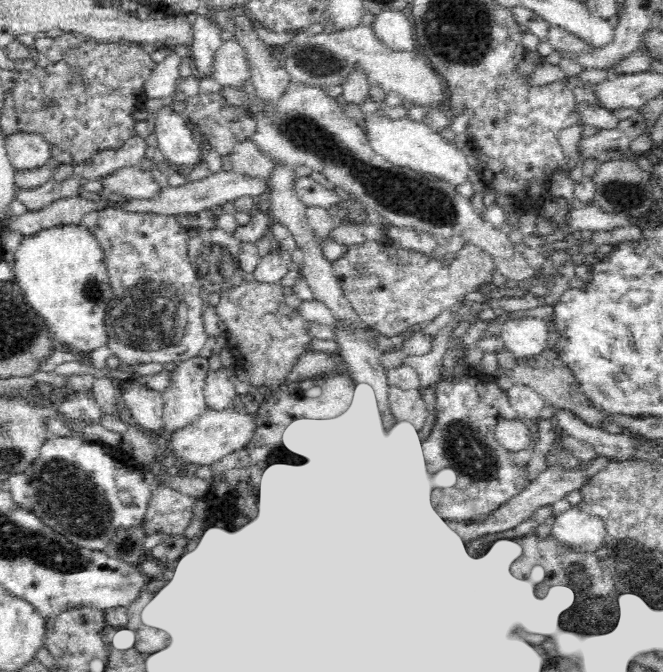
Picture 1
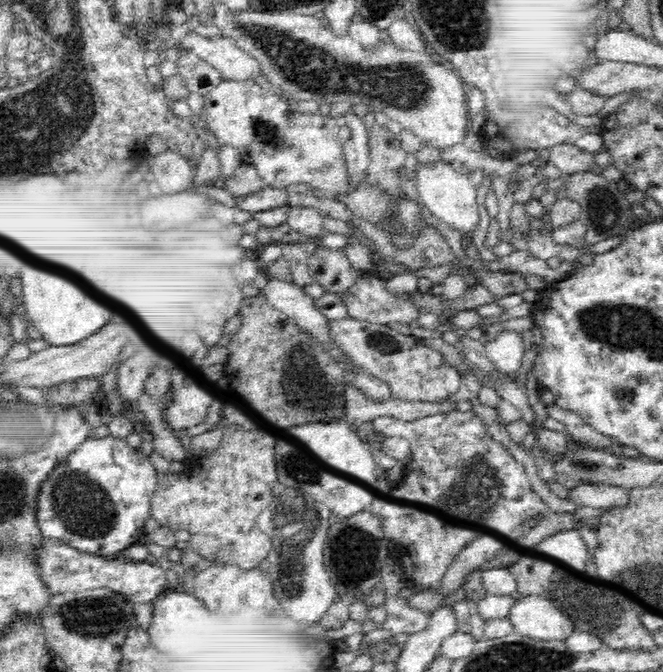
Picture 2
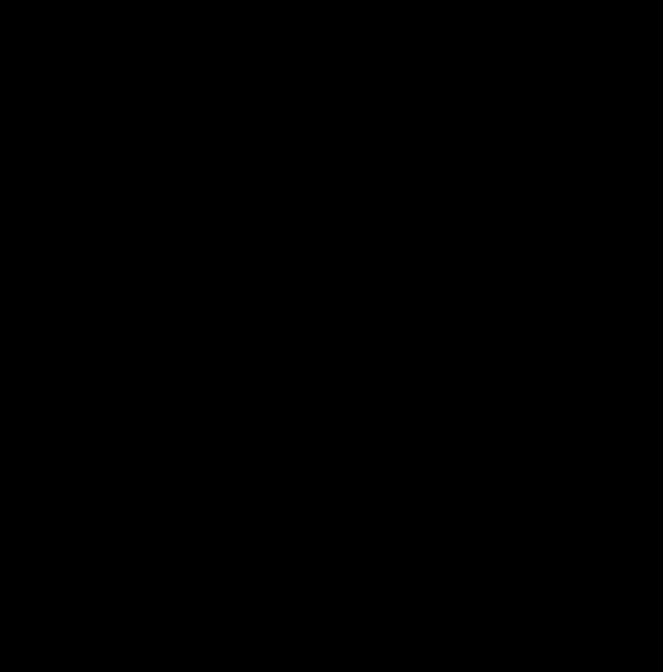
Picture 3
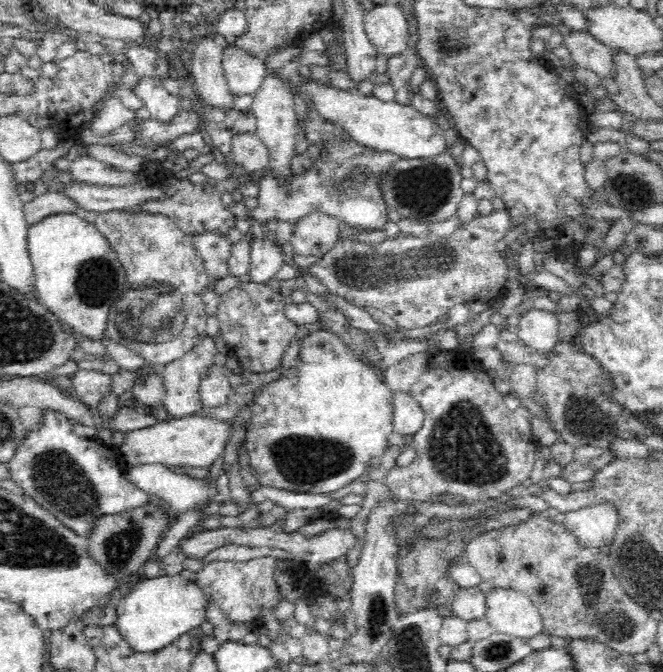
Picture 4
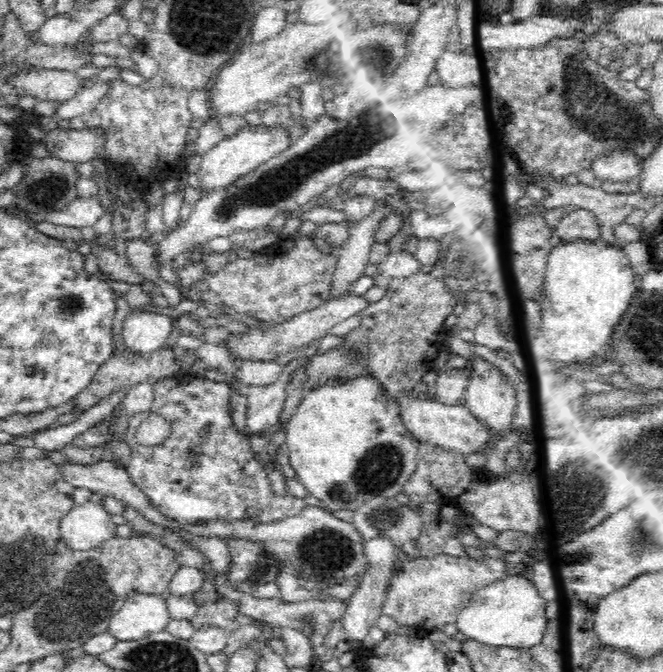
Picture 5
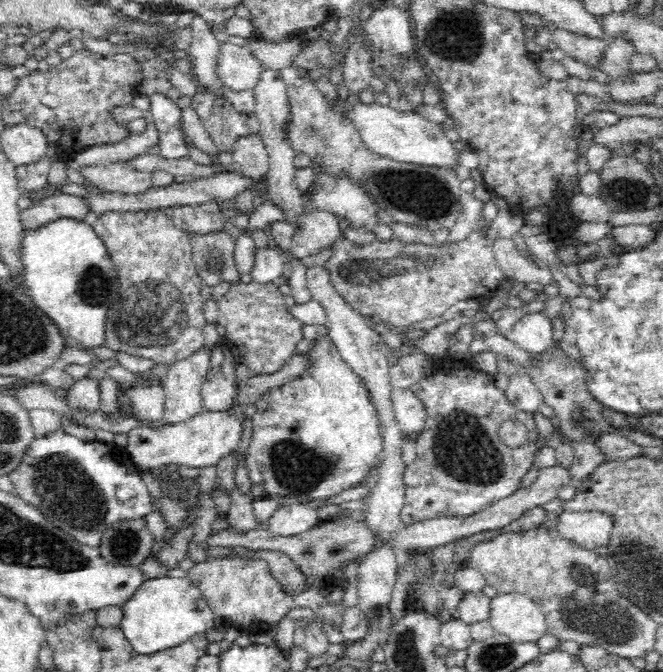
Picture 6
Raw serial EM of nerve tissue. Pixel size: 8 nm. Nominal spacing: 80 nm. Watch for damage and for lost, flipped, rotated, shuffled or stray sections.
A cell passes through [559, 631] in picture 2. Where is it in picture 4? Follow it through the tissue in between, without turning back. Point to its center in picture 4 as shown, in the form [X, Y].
[512, 614]

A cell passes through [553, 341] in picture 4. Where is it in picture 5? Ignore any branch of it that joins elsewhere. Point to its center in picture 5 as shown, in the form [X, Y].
[144, 333]

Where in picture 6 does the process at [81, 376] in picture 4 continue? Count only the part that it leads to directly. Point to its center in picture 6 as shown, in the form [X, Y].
[83, 397]

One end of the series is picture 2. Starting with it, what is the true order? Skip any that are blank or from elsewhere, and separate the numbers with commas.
2, 5, 1, 6, 4

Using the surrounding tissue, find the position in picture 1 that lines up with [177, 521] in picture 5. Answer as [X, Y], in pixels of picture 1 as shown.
[487, 527]

